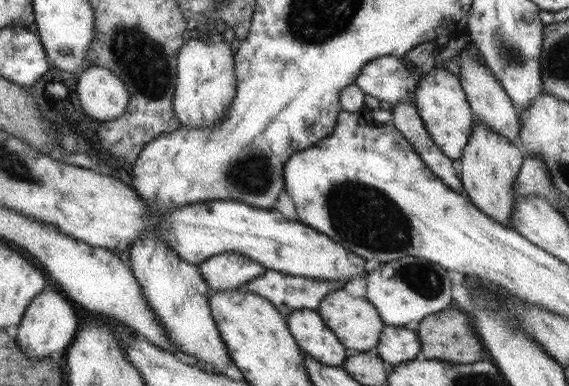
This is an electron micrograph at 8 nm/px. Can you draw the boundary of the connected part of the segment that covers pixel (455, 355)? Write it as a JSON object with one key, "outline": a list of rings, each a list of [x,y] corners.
{"outline":[[[450,309],[441,311],[439,314],[431,315],[423,319],[415,331],[421,340],[422,351],[420,356],[425,359],[446,360],[451,363],[475,363],[481,360],[481,351],[483,351],[483,342],[479,341],[478,333],[475,333],[471,319],[457,311]]]}

